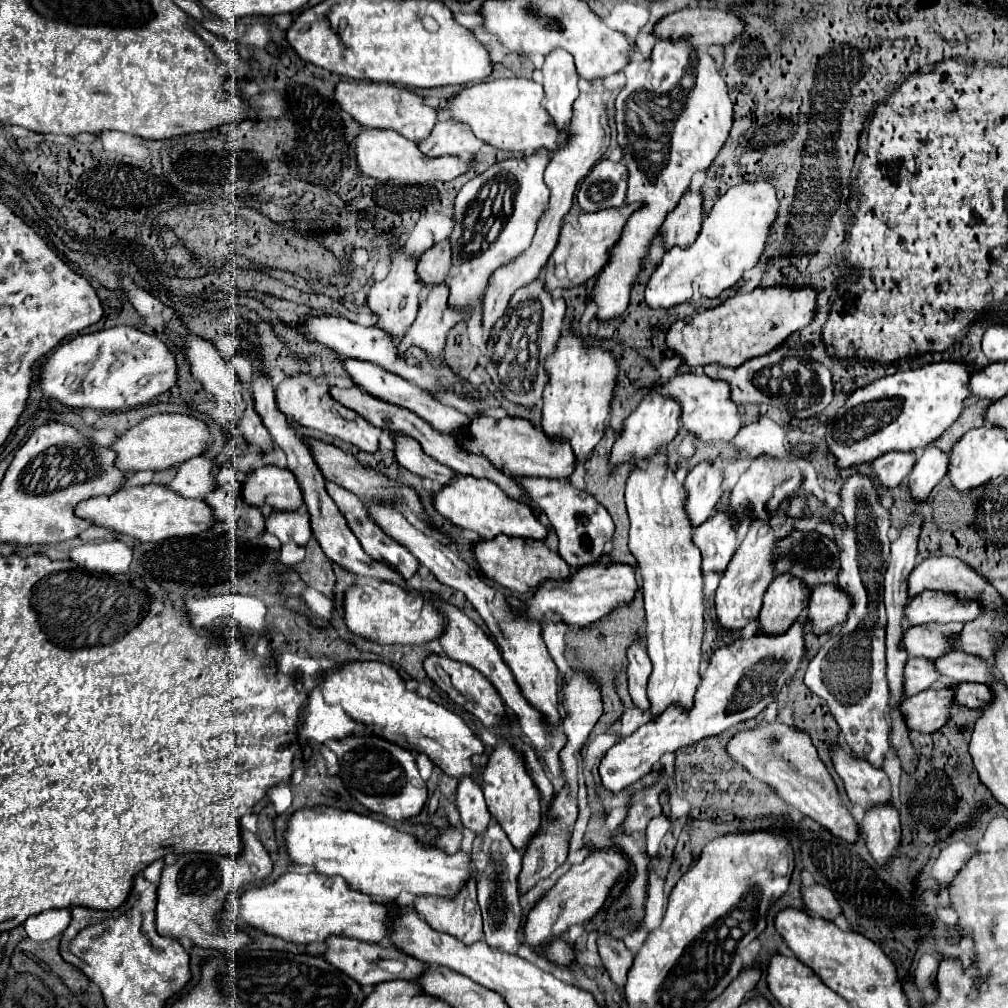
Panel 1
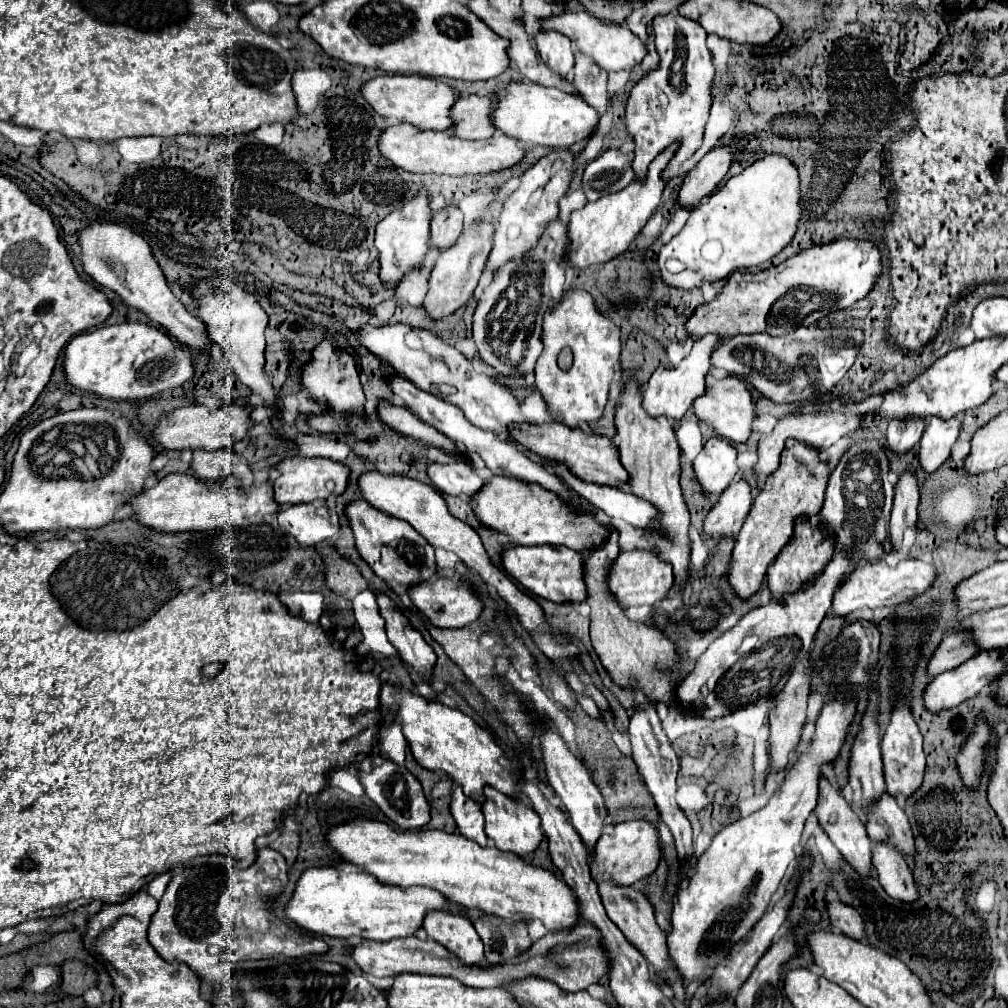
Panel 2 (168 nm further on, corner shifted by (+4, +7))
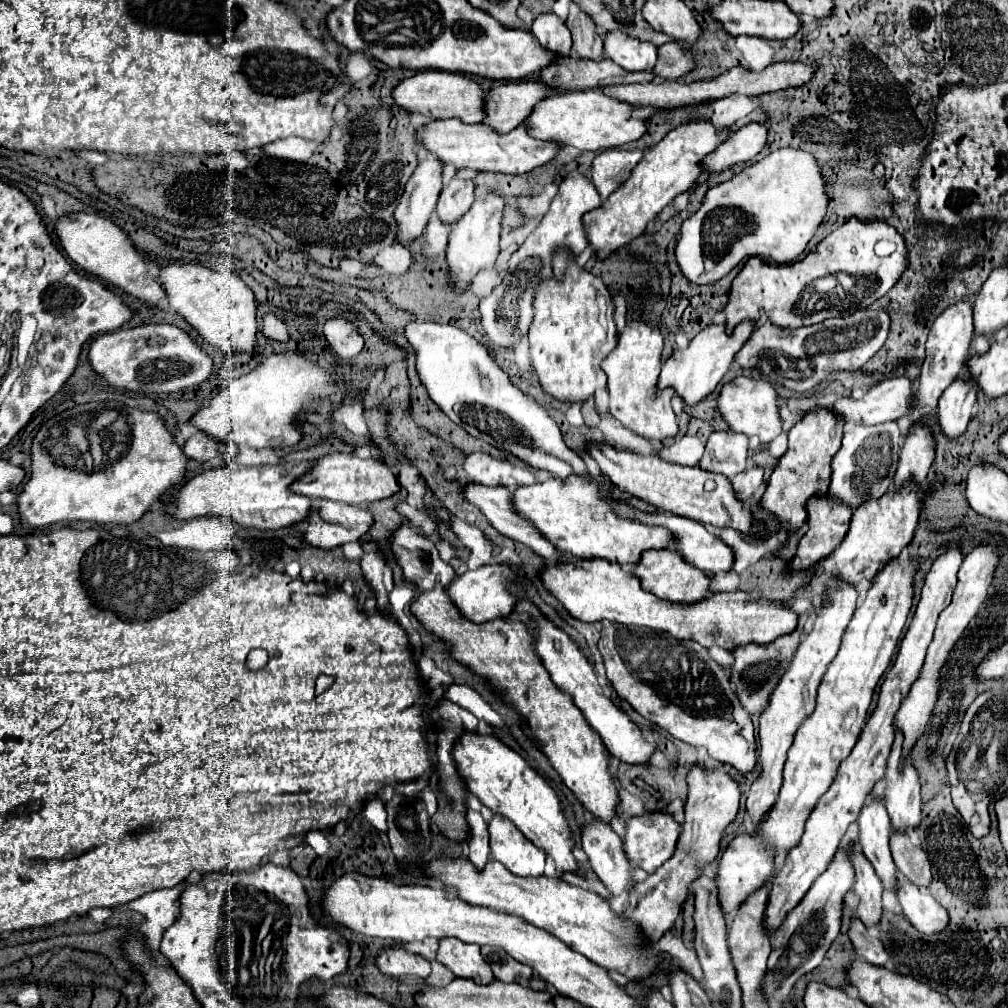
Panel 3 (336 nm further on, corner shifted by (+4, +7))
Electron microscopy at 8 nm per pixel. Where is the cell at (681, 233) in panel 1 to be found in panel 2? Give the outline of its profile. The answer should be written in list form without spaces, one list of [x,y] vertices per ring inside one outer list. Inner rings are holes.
[[[720,146],[710,150],[694,170],[690,170],[682,182],[682,188],[676,196],[674,208],[692,212],[702,198],[706,198],[726,176],[732,156],[740,146]]]

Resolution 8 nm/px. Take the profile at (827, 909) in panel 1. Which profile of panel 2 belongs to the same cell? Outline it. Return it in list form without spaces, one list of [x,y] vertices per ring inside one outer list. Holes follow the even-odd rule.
[[[828,902],[826,904],[828,916],[830,916],[830,924],[836,932],[842,932],[850,938],[864,938],[864,924],[858,922],[858,912],[842,902]]]

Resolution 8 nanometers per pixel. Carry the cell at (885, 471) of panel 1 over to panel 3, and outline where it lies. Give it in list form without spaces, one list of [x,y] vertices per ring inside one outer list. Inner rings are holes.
[[[960,300],[956,304],[950,304],[942,314],[936,316],[936,320],[930,326],[930,334],[926,340],[926,360],[922,364],[922,374],[918,378],[918,392],[916,392],[916,410],[924,406],[936,408],[940,394],[946,390],[946,386],[958,376],[958,372],[964,368],[964,360],[970,350],[970,340],[974,334],[972,326],[972,300]]]

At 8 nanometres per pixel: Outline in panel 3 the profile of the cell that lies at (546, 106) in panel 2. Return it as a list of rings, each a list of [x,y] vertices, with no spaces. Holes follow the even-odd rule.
[[[564,92],[550,96],[528,116],[530,134],[542,140],[554,140],[562,146],[574,146],[578,150],[608,150],[628,142],[634,142],[646,134],[646,122],[632,116],[634,106],[618,102],[602,92]]]

